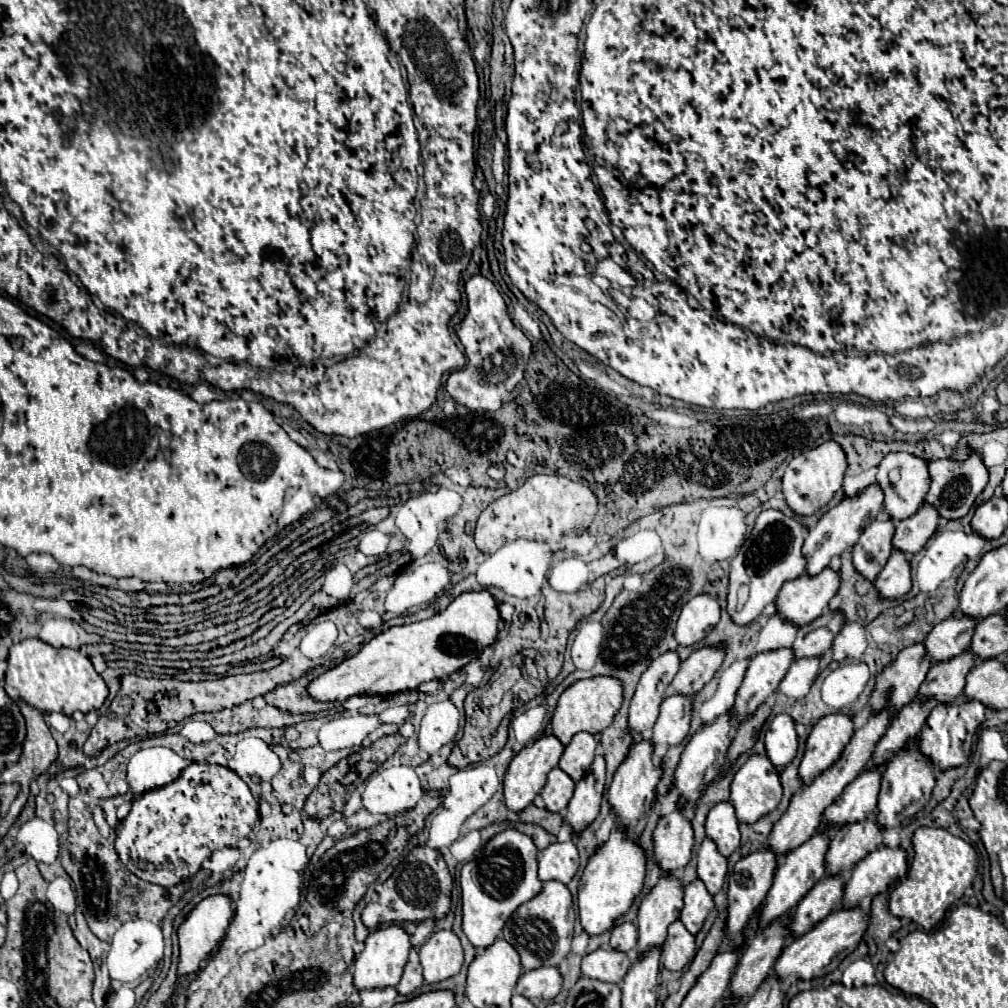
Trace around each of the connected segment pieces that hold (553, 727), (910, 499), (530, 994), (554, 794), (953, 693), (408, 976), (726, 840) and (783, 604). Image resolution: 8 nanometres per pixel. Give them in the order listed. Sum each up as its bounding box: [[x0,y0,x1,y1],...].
[[550,675,624,745],[876,453,932,519],[516,967,562,999],[540,767,576,813],[918,649,978,703],[398,959,424,995],[706,801,740,857],[776,567,840,625]]

